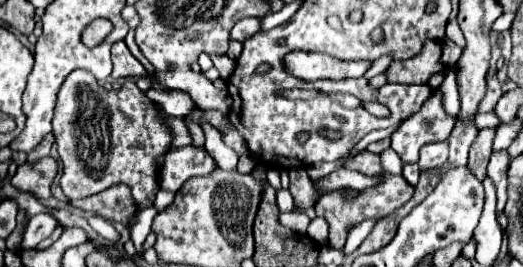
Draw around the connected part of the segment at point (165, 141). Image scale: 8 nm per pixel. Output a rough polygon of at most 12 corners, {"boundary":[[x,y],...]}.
{"boundary":[[73,71],[53,135],[65,197],[159,191],[165,119],[133,81]]}

